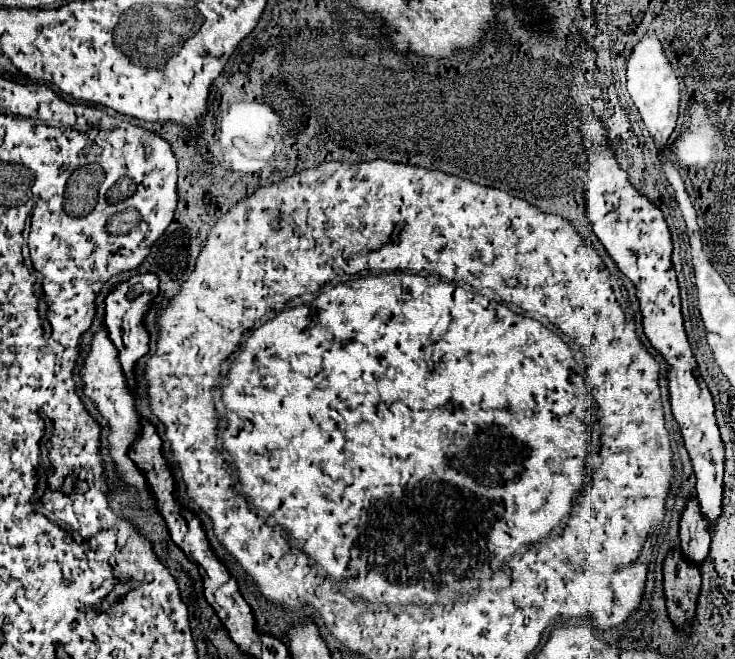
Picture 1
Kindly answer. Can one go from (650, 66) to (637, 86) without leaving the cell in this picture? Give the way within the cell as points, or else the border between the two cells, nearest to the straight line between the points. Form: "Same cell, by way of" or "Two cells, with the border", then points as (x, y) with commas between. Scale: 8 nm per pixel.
Same cell, by way of (641, 76)

